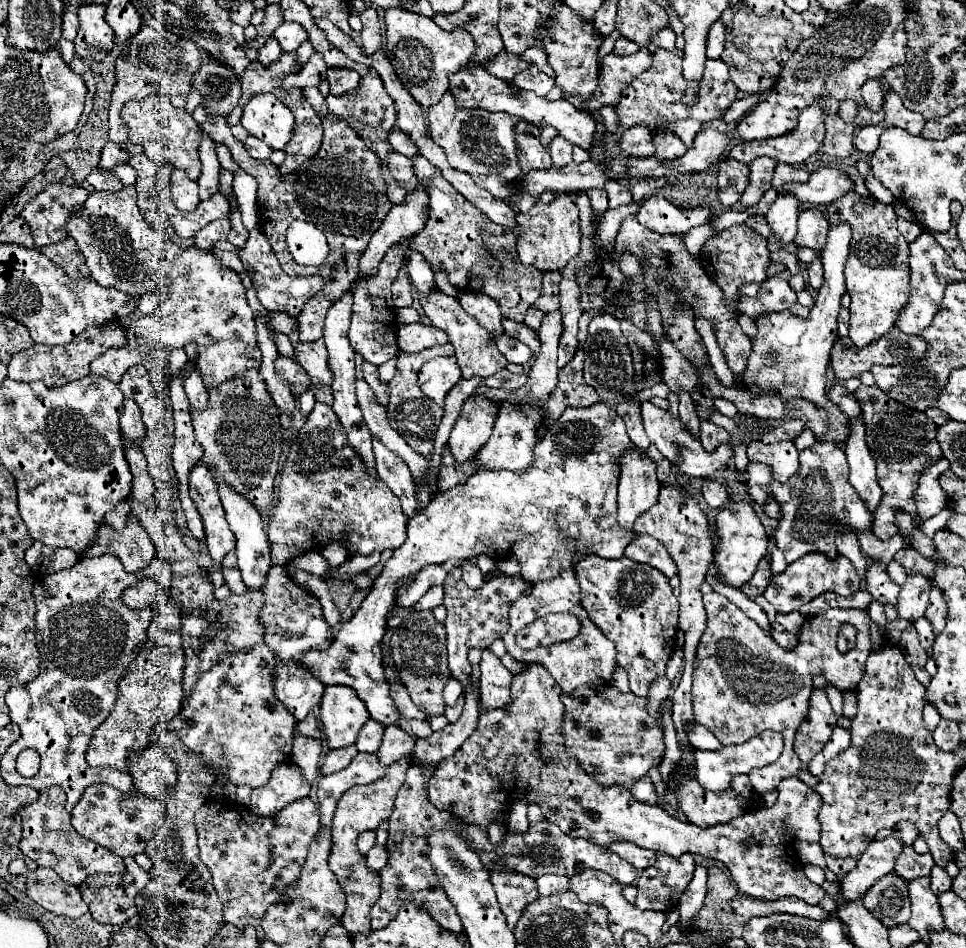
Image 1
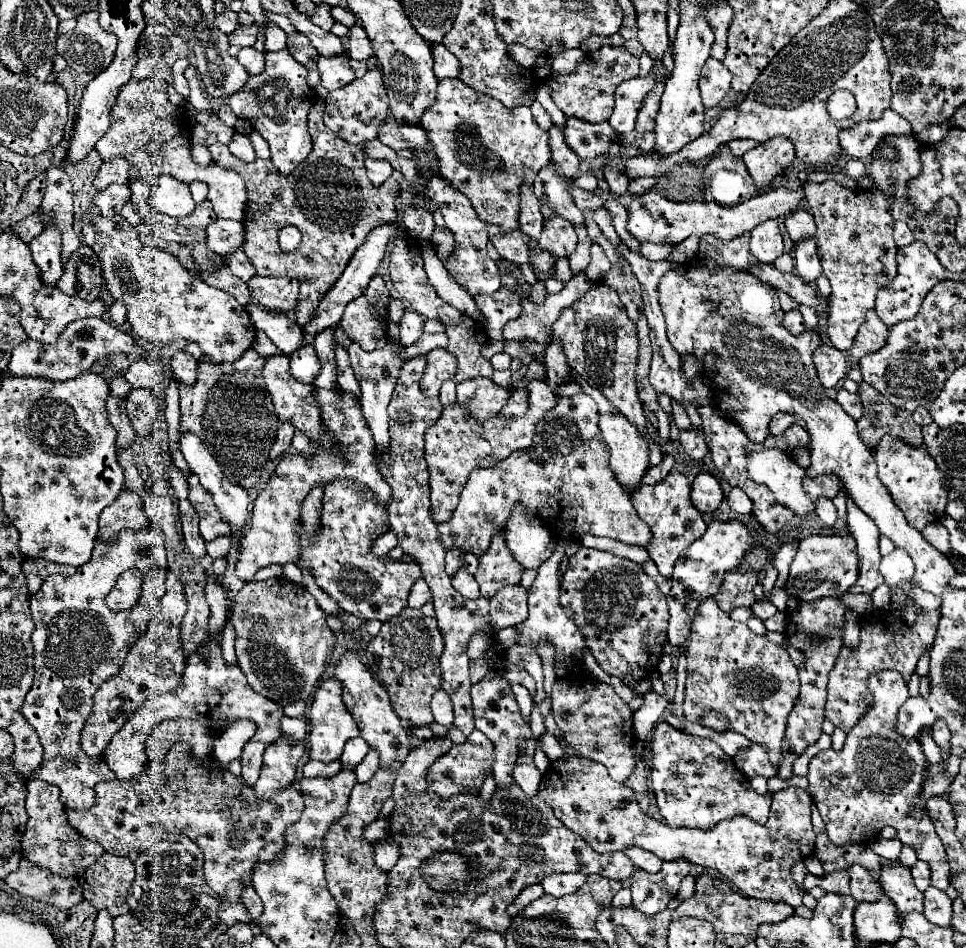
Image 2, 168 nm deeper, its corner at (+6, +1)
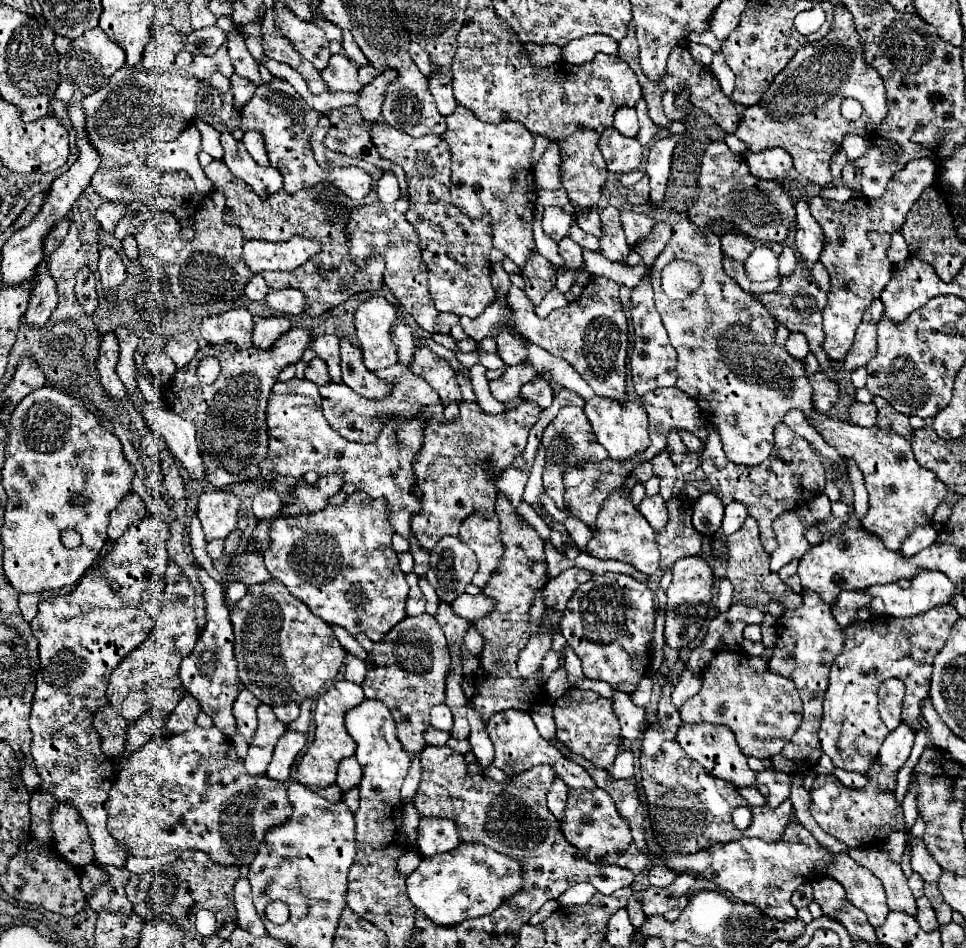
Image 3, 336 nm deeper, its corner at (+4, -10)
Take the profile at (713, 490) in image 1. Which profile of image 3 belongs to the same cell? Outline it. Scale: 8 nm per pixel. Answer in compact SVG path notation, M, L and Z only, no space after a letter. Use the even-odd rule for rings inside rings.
M702 494L694 504L692 524L702 536L712 536L720 530L724 516L724 504L716 494Z

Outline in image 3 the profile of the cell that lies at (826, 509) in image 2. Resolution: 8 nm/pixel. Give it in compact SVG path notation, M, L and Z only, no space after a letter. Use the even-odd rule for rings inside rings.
M826 494L814 498L814 500L808 504L808 508L810 508L810 512L814 514L814 518L816 518L818 522L824 522L824 520L832 514L832 512L830 512L830 500L828 500Z

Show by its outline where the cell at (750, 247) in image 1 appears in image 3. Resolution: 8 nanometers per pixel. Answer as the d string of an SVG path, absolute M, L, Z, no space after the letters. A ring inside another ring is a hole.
M722 234L720 242L722 242L722 252L738 262L744 262L748 254L756 248L756 242L748 240L748 236L742 234Z

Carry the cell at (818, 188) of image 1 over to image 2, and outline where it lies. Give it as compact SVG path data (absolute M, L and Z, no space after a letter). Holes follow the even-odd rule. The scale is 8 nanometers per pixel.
M776 187L770 189L762 195L756 195L752 199L746 199L738 205L718 205L718 203L708 203L708 201L688 201L688 203L674 203L664 199L660 193L648 191L644 195L634 197L634 201L628 207L628 231L634 235L638 241L652 241L652 243L680 243L690 235L706 235L712 233L722 239L738 237L746 231L752 231L756 225L762 221L774 217L786 217L792 211L800 207L804 199L804 193L798 189L786 189L786 187Z

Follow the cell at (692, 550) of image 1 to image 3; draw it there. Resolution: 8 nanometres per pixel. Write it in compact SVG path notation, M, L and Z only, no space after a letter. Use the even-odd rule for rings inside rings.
M676 496L668 502L668 526L656 534L660 546L660 568L668 570L678 558L698 556L702 534L692 526L692 502Z

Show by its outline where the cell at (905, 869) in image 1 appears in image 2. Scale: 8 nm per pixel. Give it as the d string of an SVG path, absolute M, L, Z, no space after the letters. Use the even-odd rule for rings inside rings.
M812 803L812 825L816 833L816 857L820 859L826 873L846 871L858 863L872 875L874 881L878 881L882 867L892 865L890 859L880 857L868 845L842 845L842 847L830 845L830 839L826 837L826 829L814 803Z

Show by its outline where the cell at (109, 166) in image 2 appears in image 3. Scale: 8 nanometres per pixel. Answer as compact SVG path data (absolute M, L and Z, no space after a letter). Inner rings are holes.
M104 202L96 210L96 218L98 218L100 226L104 228L104 232L108 232L110 236L114 234L114 226L120 220L120 216L124 216L124 210L128 210L128 206L122 202Z

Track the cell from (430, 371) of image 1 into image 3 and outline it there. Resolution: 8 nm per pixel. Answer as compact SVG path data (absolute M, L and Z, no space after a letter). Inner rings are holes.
M420 344L414 348L412 370L440 394L444 406L448 406L450 402L462 402L456 372L450 368L446 360L436 356L428 346Z

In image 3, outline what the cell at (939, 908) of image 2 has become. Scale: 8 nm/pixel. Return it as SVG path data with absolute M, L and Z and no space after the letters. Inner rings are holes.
M922 896L922 898L918 898L918 900L916 900L916 904L918 904L916 922L920 924L920 928L922 928L922 930L926 930L926 932L938 930L938 924L936 924L936 914L934 914L934 910L932 910L932 906L930 906L928 898L926 898L926 896Z

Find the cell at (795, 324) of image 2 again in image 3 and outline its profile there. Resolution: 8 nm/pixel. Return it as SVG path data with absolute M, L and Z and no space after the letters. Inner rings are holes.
M794 332L794 334L790 334L790 338L786 342L786 350L792 358L804 362L804 358L808 354L808 340L804 340L804 336L800 336L800 332Z

